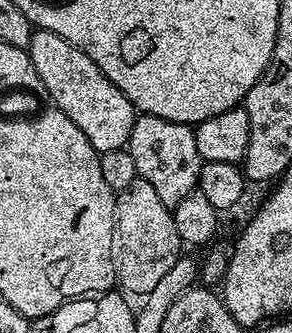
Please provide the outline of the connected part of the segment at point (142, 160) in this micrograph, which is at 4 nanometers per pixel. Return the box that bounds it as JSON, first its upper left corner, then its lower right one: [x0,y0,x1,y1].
[126,113,202,208]

